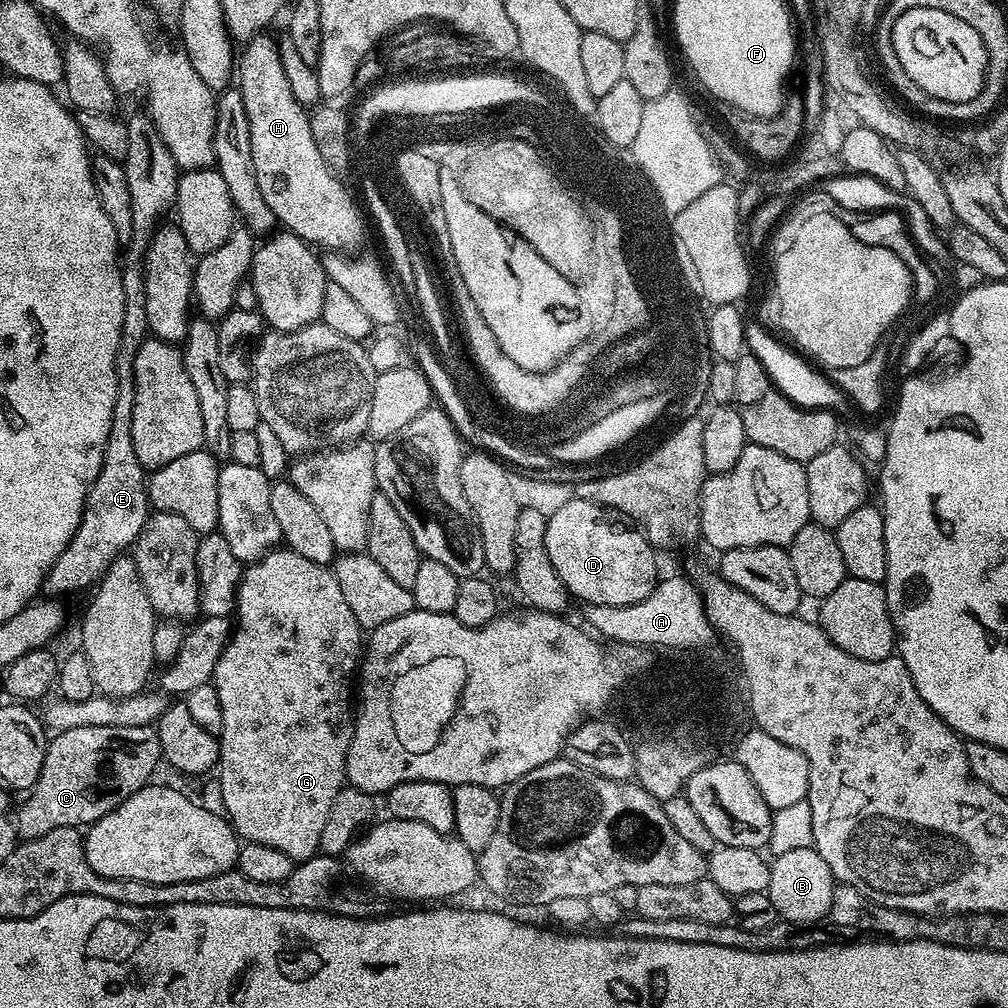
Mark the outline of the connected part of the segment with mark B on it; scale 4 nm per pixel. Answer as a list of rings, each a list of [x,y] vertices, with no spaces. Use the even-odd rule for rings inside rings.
[[[813,847],[803,848],[790,850],[771,861],[767,894],[770,902],[774,902],[774,910],[781,921],[797,926],[816,926],[830,910],[836,885],[837,881],[822,854]]]

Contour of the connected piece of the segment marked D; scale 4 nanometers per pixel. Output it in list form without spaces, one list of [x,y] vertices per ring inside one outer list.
[[[568,498],[565,504],[558,505],[548,516],[546,554],[550,554],[550,562],[554,562],[554,570],[558,570],[558,578],[562,578],[569,593],[575,599],[577,596],[578,599],[584,600],[585,605],[630,606],[634,602],[642,602],[642,598],[646,598],[658,582],[655,556],[657,553],[653,545],[649,544],[643,532],[627,523],[615,524],[611,518],[613,519],[609,509],[575,498]]]

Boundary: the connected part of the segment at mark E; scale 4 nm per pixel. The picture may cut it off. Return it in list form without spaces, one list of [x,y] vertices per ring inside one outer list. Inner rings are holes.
[[[148,115],[127,117],[126,123],[130,134],[130,150],[126,150],[126,158],[122,163],[126,186],[130,186],[130,202],[134,206],[134,226],[132,239],[127,241],[122,252],[120,270],[124,305],[122,334],[116,355],[114,414],[110,422],[110,434],[106,438],[106,450],[102,454],[102,470],[98,470],[98,478],[94,478],[86,494],[80,521],[66,550],[58,554],[58,562],[54,562],[42,585],[45,593],[56,598],[63,597],[63,592],[80,592],[88,587],[91,589],[104,575],[104,571],[116,561],[117,556],[135,545],[138,534],[150,515],[148,476],[142,462],[138,462],[138,453],[134,450],[134,438],[130,431],[134,422],[134,358],[142,342],[150,336],[144,305],[144,263],[153,234],[167,217],[164,215],[173,211],[182,170],[174,162],[174,154],[166,150]]]

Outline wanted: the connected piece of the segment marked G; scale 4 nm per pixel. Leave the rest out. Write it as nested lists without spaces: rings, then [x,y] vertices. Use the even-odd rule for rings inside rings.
[[[277,546],[272,551],[262,557],[261,560],[251,561],[241,571],[240,584],[236,588],[236,604],[234,607],[234,631],[229,639],[227,646],[222,650],[222,654],[218,658],[210,683],[216,687],[218,694],[218,702],[222,702],[222,726],[218,733],[220,742],[220,763],[218,765],[218,773],[220,772],[220,800],[224,803],[223,811],[226,813],[227,819],[236,830],[236,835],[241,841],[250,844],[261,844],[262,846],[274,846],[274,850],[282,850],[282,854],[290,854],[290,858],[297,862],[303,862],[310,859],[311,856],[320,852],[320,843],[322,842],[322,830],[326,827],[326,818],[330,818],[330,806],[334,806],[334,798],[338,798],[341,788],[346,784],[346,754],[350,750],[350,742],[352,741],[352,726],[354,723],[354,688],[348,685],[348,679],[353,679],[354,673],[357,671],[358,665],[362,660],[362,640],[360,644],[360,635],[362,629],[360,624],[354,618],[354,614],[350,611],[350,606],[346,606],[346,598],[342,598],[342,589],[339,588],[336,576],[332,572],[331,567],[319,564],[318,562],[310,562],[310,558],[302,558],[302,554],[293,552],[287,546]]]

